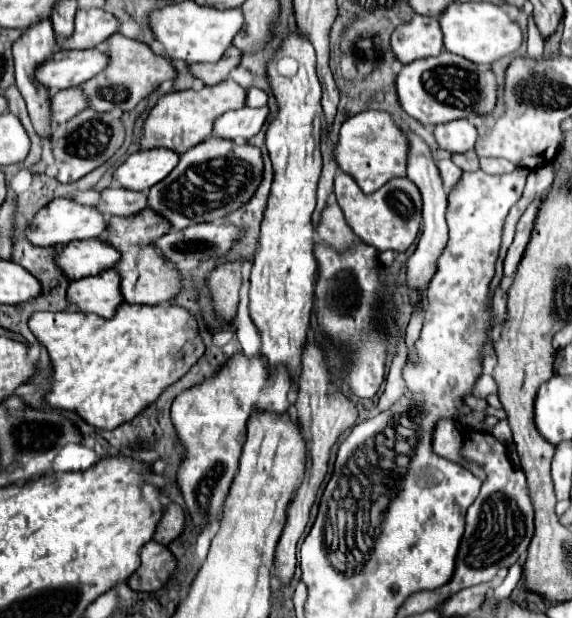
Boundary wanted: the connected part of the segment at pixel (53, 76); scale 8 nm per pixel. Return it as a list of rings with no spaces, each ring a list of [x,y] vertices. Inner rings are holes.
[[[106,41],[86,51],[58,51],[36,67],[34,75],[50,91],[78,87],[106,67]]]

